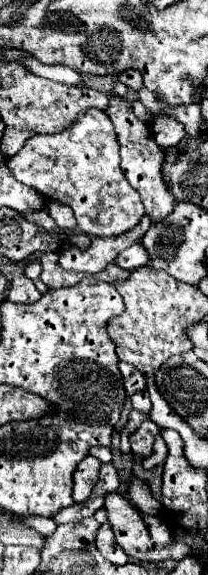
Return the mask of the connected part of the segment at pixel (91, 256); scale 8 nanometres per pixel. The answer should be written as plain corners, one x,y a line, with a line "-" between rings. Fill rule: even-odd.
41,207
41,209
33,211
33,213
21,213
21,217
25,217
25,219
31,221
31,223
35,223
37,227
43,227
43,229
55,239
57,249
59,249
59,265
63,265
63,269
67,269
67,271
71,271
71,273
91,273
91,275
97,275
97,273
103,271
109,263
115,263
117,255
119,255
123,249
127,249
129,245
133,245
135,241
139,241
139,239
147,233
147,229
151,227
151,219
145,215
145,217
139,221
139,225
137,225
135,229
131,229
131,231
119,235
119,237
109,237
109,239
99,239
99,237
97,237
97,239
91,241
91,245
89,245
87,249
79,249
77,245
71,245
71,243
67,241
69,235
63,233
63,231
55,225
55,221
51,221
51,215
47,213
45,207

